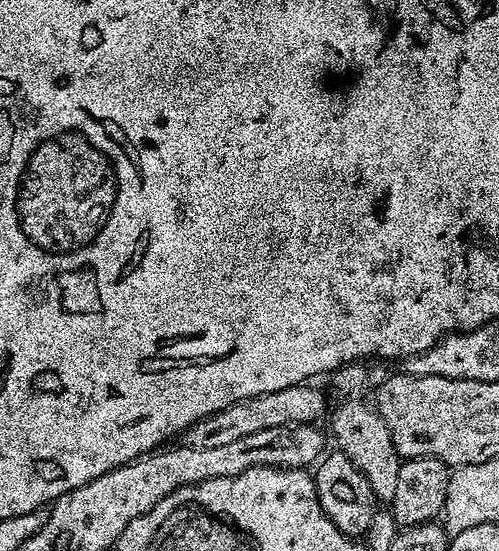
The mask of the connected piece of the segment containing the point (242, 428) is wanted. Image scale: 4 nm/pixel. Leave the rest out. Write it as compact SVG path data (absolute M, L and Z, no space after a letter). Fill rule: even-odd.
M306 383L295 387L283 387L283 391L271 391L267 395L259 395L251 399L243 399L231 407L223 407L223 411L215 411L215 415L197 421L183 434L184 444L191 447L220 447L235 439L243 439L243 435L255 435L255 431L267 431L267 427L283 427L284 425L308 425L316 422L317 417L325 413L325 393L316 389L316 384Z

